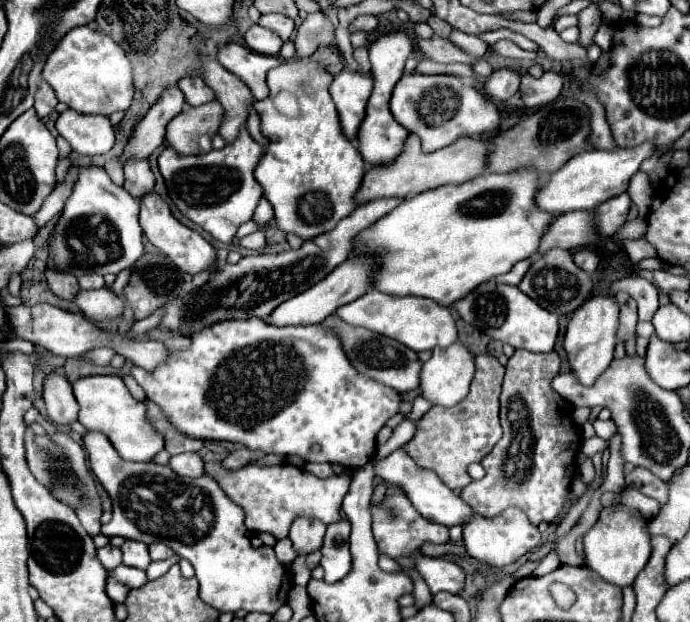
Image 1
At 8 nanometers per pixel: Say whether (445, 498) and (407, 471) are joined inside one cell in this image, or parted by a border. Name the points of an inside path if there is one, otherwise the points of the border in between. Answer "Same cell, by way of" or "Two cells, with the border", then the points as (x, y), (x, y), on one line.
Same cell, by way of (424, 492)

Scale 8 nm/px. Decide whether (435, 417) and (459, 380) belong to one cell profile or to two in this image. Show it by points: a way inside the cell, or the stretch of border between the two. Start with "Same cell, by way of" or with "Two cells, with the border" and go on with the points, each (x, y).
Two cells, with the border (433, 405), (438, 405), (441, 407), (452, 407), (456, 404), (459, 404), (468, 395), (472, 380), (474, 379), (476, 373), (475, 355)

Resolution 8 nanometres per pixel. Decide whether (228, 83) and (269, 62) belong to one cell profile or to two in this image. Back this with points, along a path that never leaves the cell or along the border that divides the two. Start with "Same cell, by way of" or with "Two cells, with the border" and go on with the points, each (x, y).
Two cells, with the border (217, 59), (228, 72), (237, 76), (252, 91), (257, 101)

